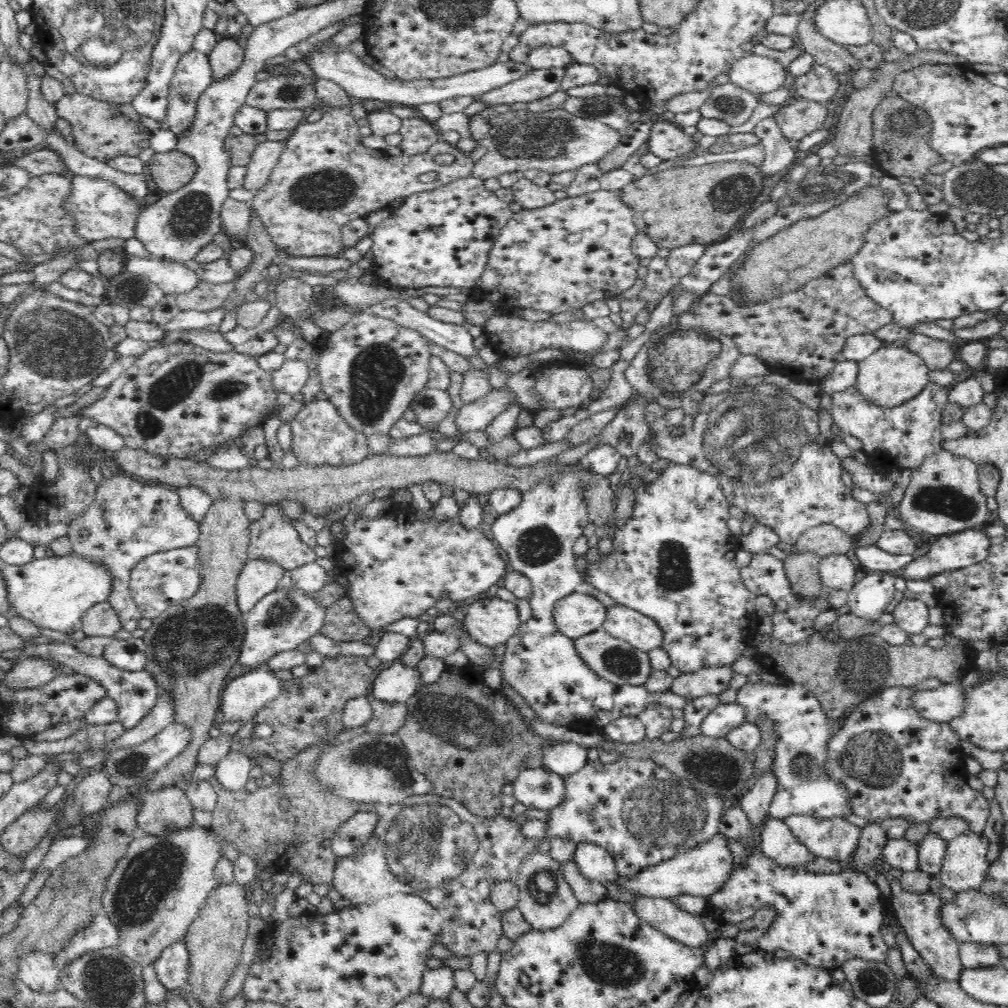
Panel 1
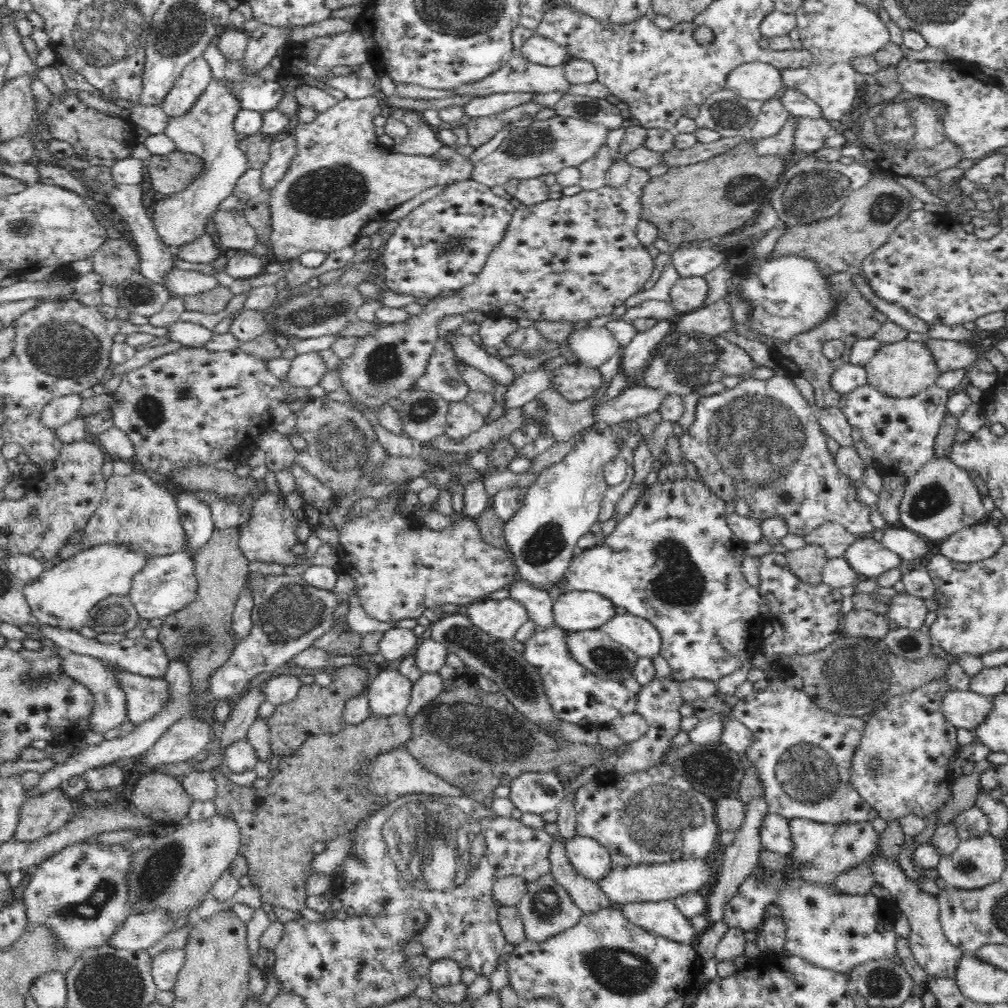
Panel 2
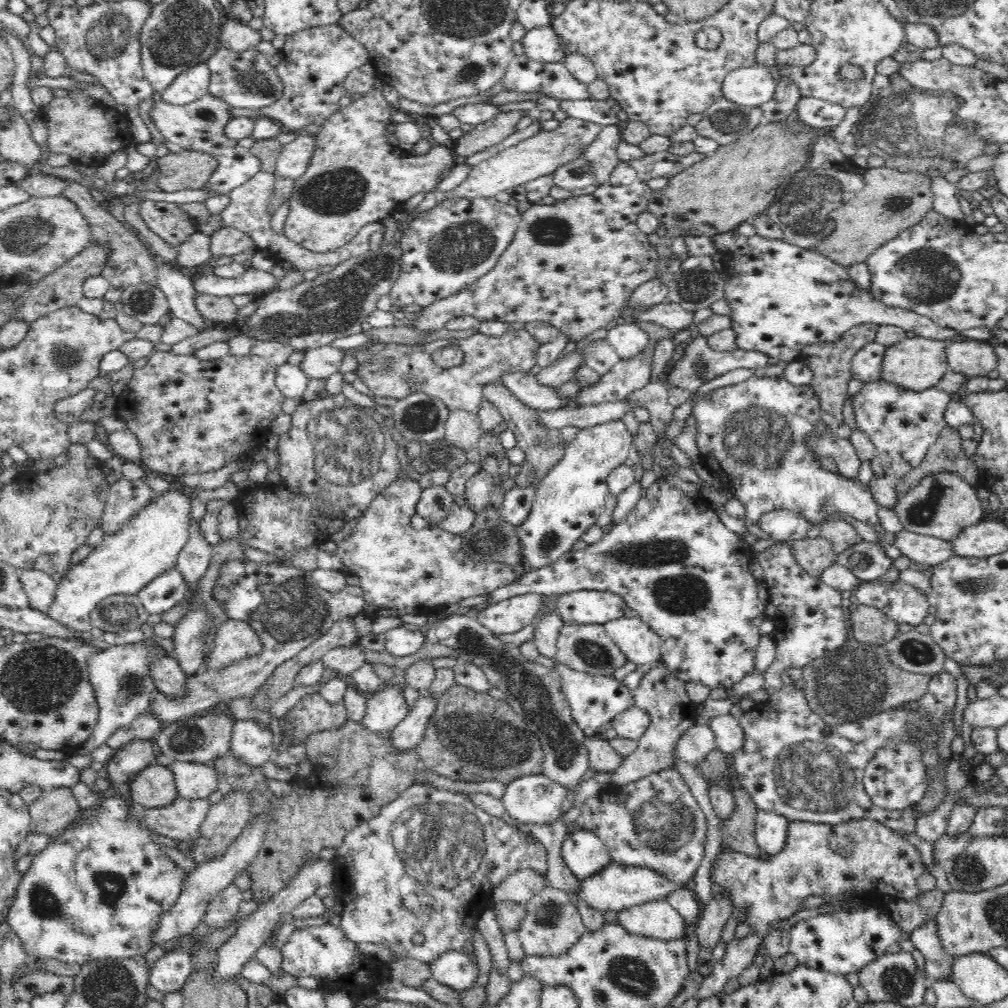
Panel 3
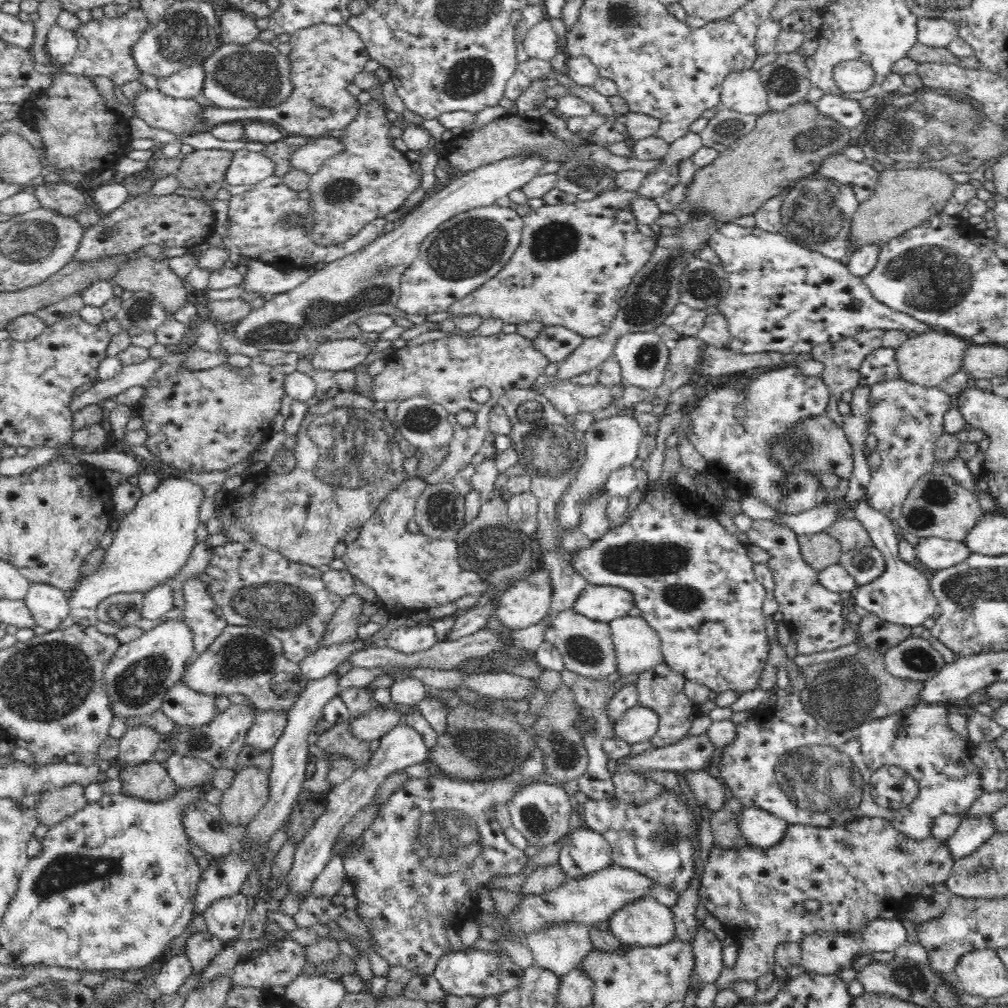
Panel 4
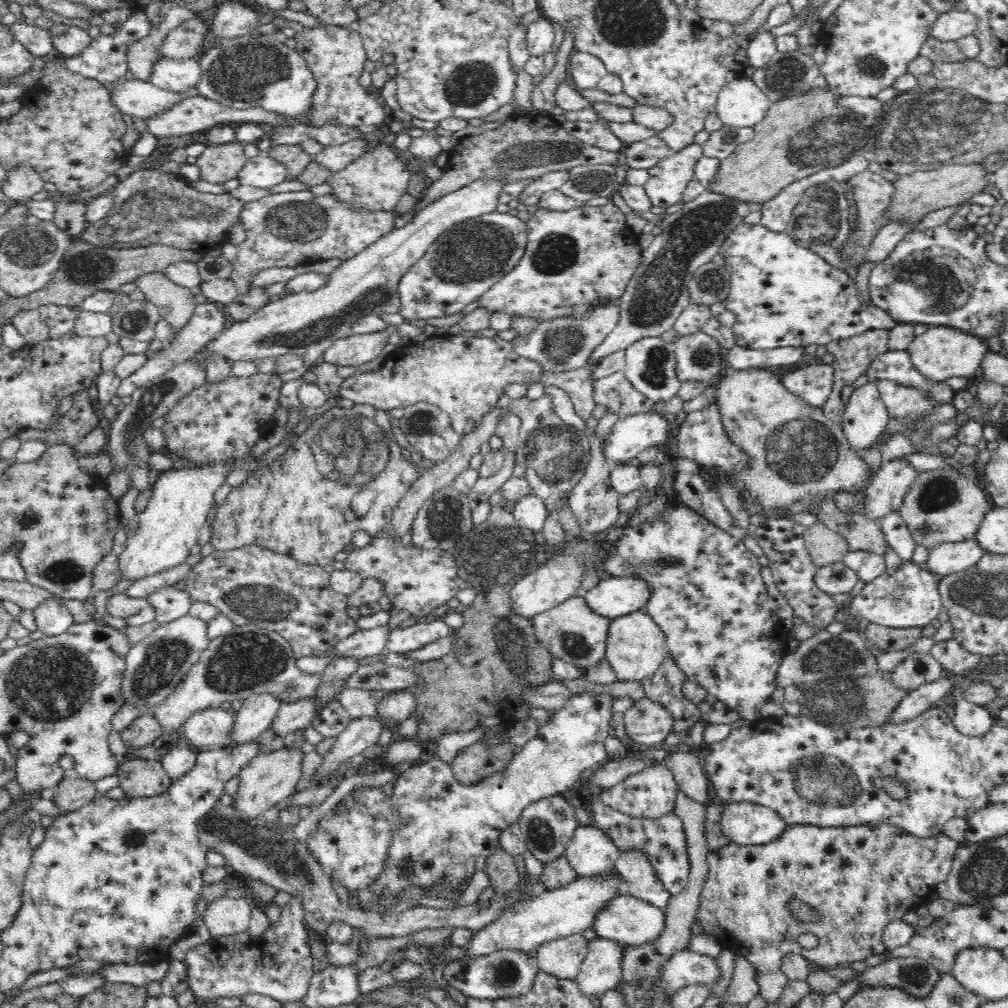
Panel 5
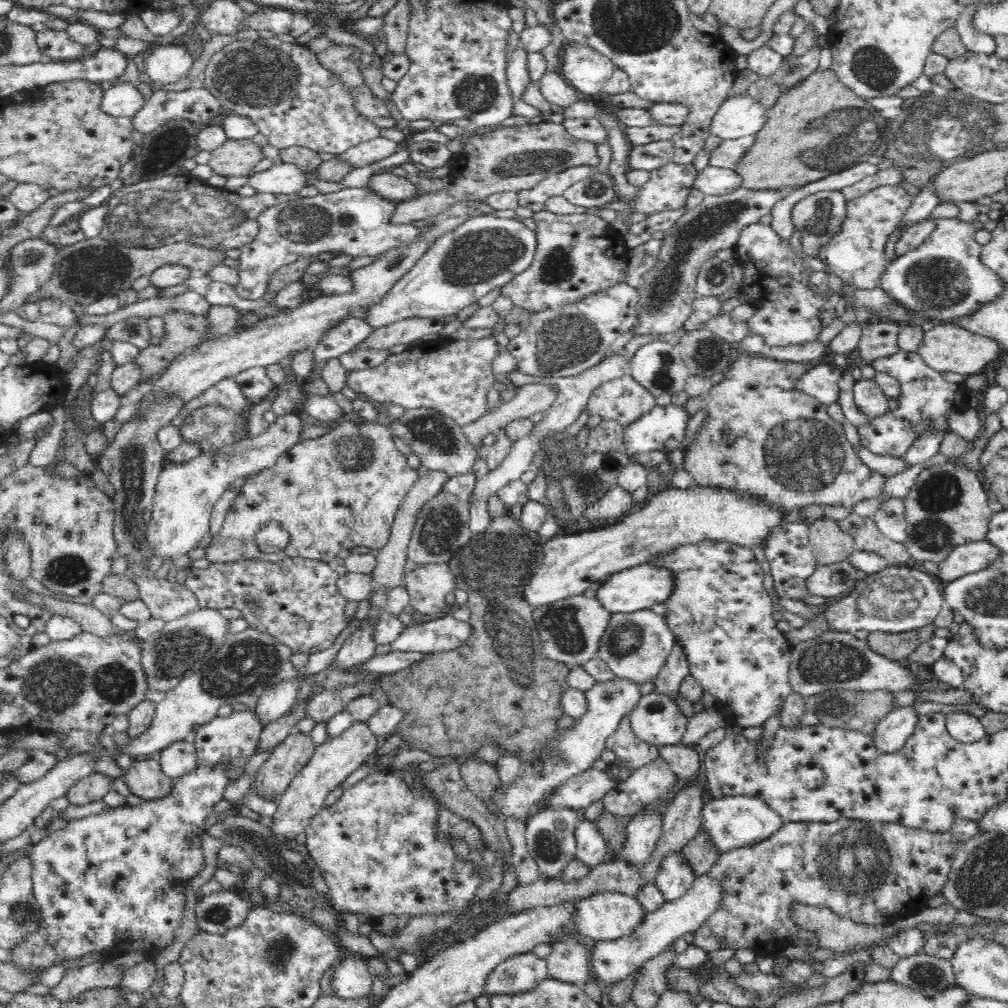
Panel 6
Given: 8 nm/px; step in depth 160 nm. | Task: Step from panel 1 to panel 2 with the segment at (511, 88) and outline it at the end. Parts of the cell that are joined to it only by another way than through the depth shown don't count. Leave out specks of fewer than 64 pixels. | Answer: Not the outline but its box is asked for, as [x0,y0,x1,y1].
[464,91,536,117]

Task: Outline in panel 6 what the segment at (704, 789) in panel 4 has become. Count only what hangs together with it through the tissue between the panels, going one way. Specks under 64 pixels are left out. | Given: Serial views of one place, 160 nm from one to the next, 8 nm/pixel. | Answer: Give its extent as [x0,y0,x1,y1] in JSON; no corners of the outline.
[657,744,701,783]

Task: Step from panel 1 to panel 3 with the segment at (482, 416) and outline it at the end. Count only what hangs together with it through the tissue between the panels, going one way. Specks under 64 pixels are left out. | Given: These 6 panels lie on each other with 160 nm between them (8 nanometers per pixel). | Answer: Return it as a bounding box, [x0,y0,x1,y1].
[535,347,582,389]

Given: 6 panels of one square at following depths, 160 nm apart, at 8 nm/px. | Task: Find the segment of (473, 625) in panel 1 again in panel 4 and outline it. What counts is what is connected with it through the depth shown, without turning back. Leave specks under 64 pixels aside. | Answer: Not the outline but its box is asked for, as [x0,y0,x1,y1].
[493,568,551,631]

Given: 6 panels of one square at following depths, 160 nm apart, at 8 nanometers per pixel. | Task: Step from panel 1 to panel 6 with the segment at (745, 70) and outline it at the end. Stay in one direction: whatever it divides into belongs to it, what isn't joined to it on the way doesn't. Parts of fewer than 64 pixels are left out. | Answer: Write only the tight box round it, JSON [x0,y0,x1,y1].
[709,95,768,141]

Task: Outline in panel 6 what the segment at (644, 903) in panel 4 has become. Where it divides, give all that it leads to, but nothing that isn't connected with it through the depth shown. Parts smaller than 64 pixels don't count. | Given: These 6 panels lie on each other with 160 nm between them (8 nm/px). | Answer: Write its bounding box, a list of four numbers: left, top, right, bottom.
[575,891,646,941]

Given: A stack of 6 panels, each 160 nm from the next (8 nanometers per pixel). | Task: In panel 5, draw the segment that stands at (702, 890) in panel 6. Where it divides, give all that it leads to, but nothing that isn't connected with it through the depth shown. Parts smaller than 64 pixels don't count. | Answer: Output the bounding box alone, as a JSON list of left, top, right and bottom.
[575,937,629,997]

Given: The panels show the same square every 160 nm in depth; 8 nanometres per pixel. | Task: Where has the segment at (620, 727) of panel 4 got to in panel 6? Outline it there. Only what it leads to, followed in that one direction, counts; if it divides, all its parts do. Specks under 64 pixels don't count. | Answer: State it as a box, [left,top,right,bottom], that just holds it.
[629,691,689,748]

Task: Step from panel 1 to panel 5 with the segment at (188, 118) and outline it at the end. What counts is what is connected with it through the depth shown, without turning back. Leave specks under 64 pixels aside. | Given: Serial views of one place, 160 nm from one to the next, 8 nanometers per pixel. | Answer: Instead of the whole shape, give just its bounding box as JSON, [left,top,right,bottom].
[149,58,202,93]

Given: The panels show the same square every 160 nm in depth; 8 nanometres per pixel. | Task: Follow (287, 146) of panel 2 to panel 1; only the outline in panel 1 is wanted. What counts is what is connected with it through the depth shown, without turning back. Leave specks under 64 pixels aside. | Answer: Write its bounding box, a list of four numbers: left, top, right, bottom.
[242,141,284,190]

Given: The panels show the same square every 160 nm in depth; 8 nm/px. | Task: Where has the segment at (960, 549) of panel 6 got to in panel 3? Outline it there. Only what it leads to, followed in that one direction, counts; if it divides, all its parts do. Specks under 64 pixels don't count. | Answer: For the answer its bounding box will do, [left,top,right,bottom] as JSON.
[888,530,954,566]

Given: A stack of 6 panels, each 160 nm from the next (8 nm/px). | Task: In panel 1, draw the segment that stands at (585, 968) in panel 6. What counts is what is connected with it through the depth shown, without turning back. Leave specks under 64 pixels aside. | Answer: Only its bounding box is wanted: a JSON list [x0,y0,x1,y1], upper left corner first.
[516,847,581,930]

